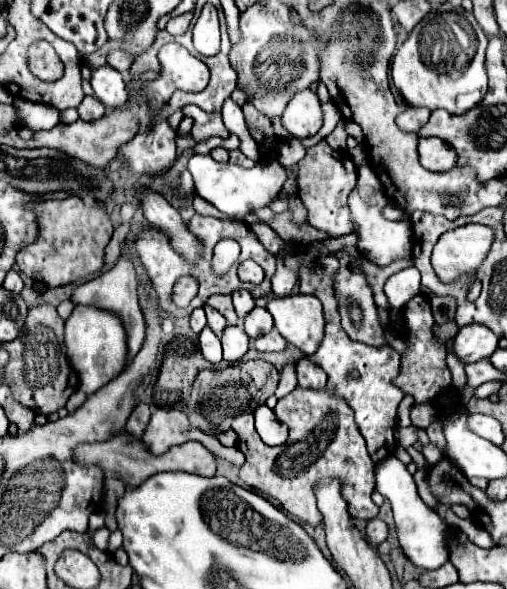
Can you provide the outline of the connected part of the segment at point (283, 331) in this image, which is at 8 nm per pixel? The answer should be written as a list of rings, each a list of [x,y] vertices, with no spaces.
[[[305,294],[273,298],[267,310],[275,320],[275,328],[287,342],[295,344],[305,356],[317,352],[325,330],[323,308],[317,298]]]

